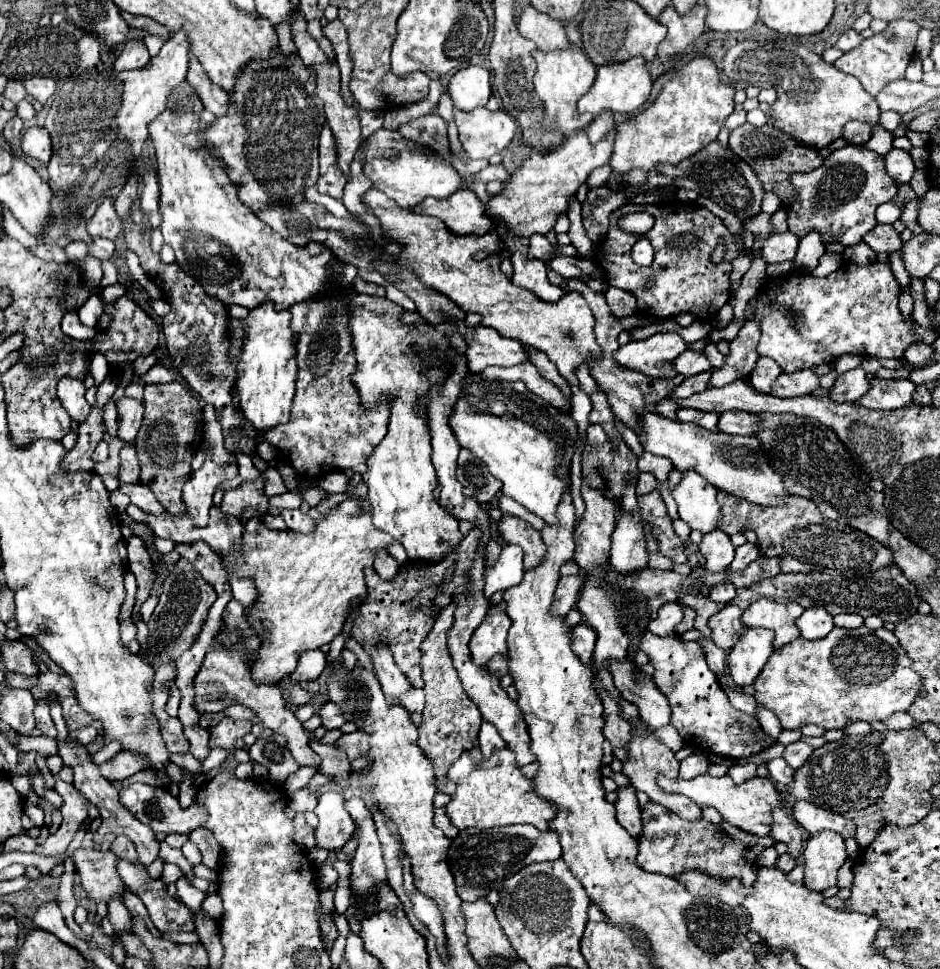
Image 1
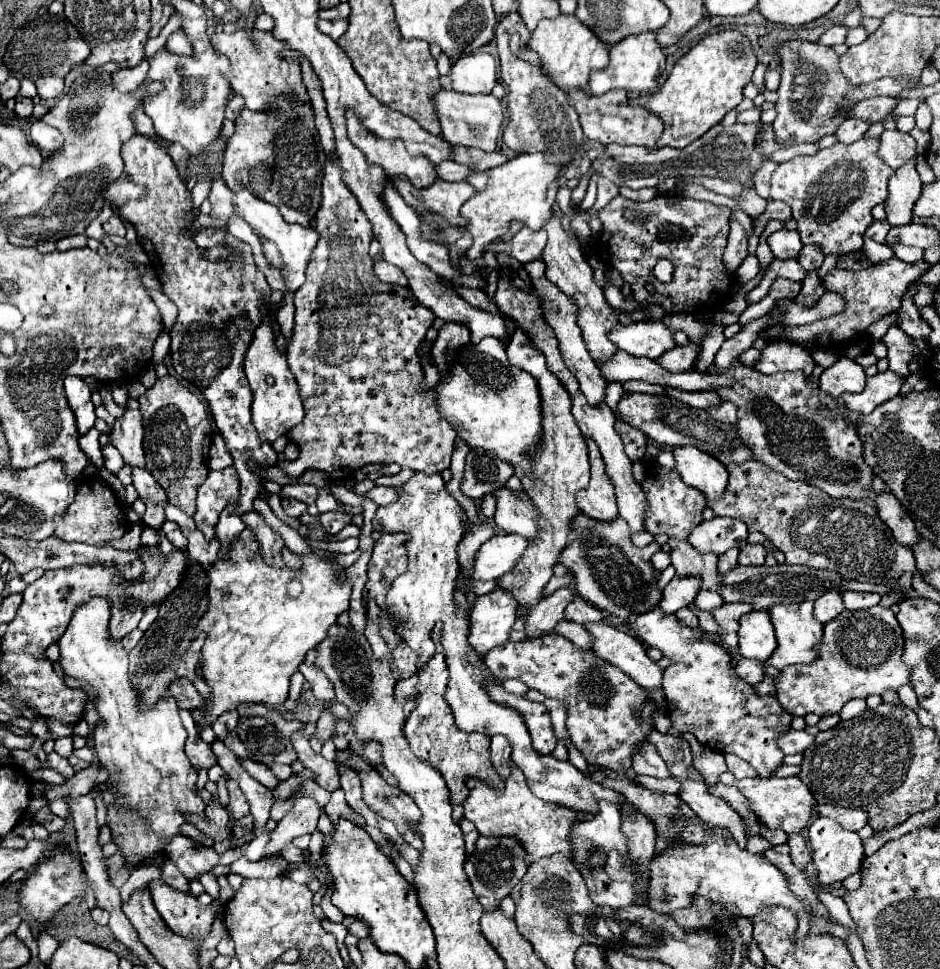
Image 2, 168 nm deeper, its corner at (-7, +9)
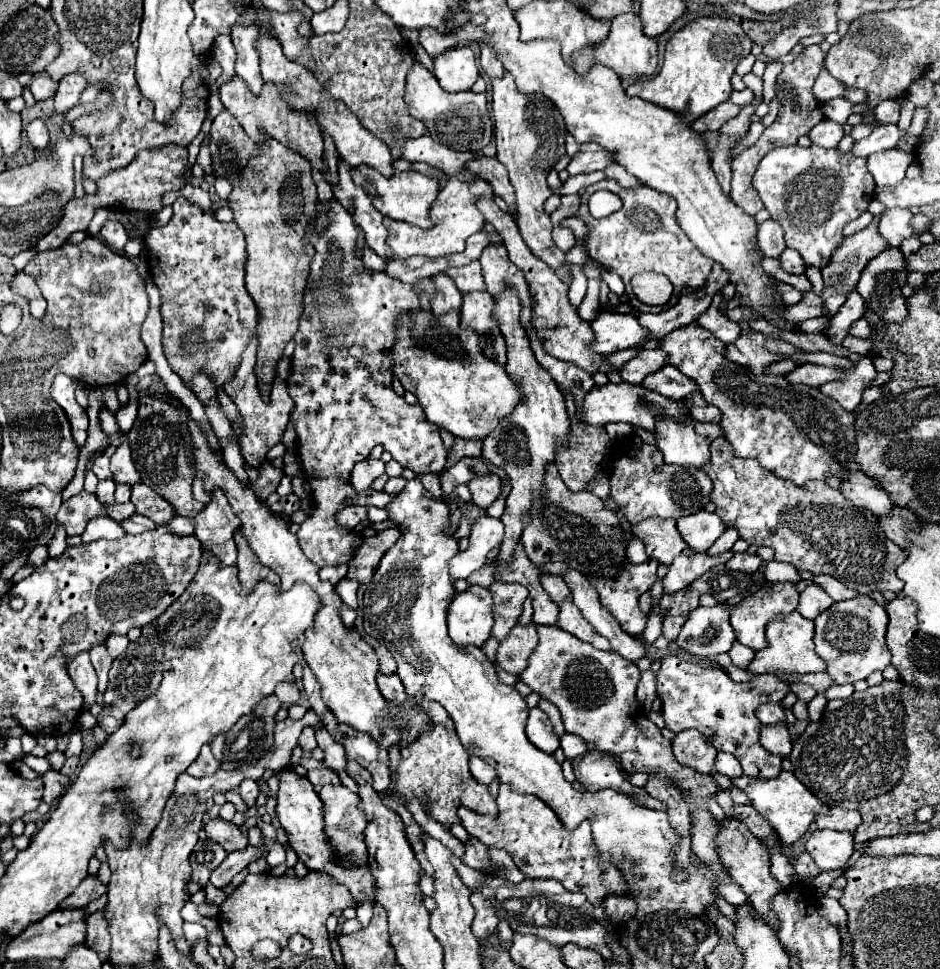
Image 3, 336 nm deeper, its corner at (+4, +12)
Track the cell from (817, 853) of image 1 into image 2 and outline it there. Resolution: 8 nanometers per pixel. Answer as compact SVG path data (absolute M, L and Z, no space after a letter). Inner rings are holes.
M818 817L812 821L808 829L810 845L812 845L812 861L818 869L818 881L820 885L832 885L836 881L844 881L848 875L860 871L864 849L862 849L862 839L858 833L844 829L840 823L828 819L828 817Z

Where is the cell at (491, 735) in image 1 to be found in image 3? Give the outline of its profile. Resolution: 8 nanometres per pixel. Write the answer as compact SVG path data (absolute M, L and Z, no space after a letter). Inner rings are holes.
M471 756L471 764L469 764L469 770L473 774L473 778L477 778L477 782L485 782L485 784L491 784L497 774L493 770L493 766L489 766L485 760L477 758L477 756Z

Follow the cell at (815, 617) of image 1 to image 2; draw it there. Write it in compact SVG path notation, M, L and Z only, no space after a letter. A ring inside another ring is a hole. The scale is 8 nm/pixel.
M826 591L822 597L818 597L814 601L814 615L820 623L828 623L828 621L836 619L842 611L844 611L842 595L836 591Z

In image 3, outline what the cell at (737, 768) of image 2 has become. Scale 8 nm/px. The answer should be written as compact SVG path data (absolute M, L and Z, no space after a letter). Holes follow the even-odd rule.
M719 752L719 754L717 754L715 768L717 768L719 774L725 774L725 776L729 776L729 778L737 778L737 776L743 774L739 760L737 760L733 754L725 754L725 752Z

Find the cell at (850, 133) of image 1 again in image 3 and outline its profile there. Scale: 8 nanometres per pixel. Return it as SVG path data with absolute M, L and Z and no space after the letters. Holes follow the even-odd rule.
M823 118L817 126L811 128L811 132L807 134L811 138L813 144L821 146L821 148L835 148L839 144L839 140L843 138L843 126Z

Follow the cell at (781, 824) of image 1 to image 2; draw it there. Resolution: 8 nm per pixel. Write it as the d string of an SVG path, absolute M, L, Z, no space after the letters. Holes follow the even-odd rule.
M792 833L788 835L788 845L790 845L790 857L798 869L804 869L806 863L812 861L810 849L806 845L806 839L802 833Z

